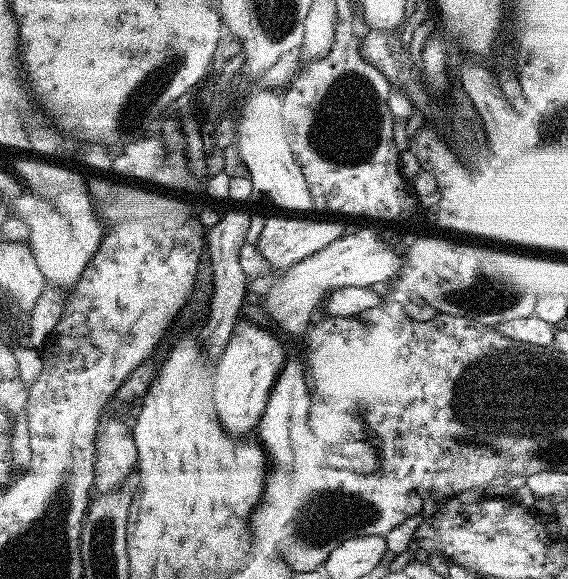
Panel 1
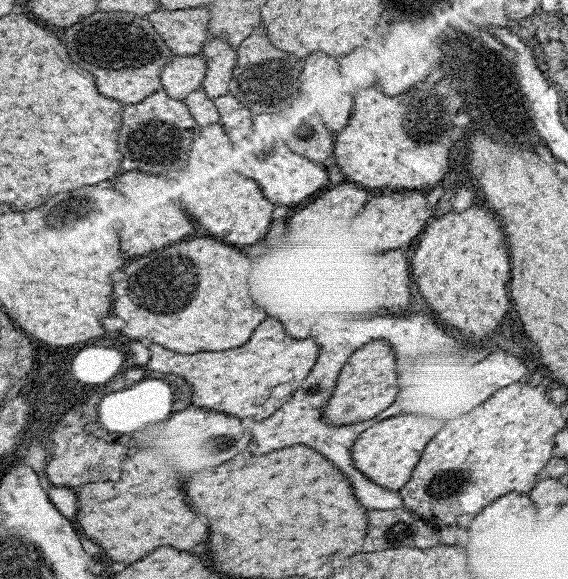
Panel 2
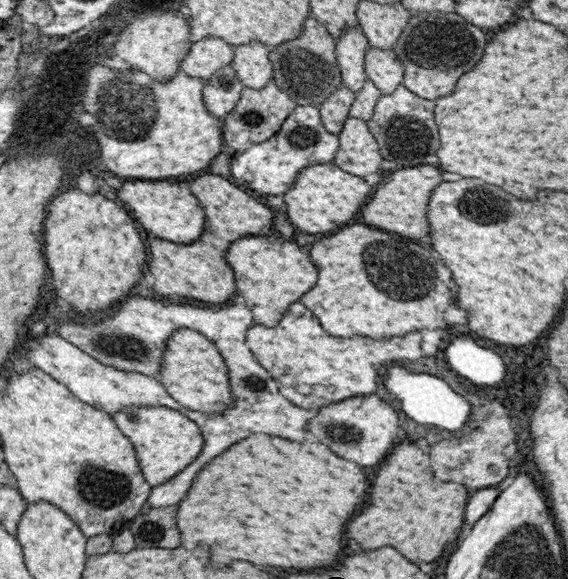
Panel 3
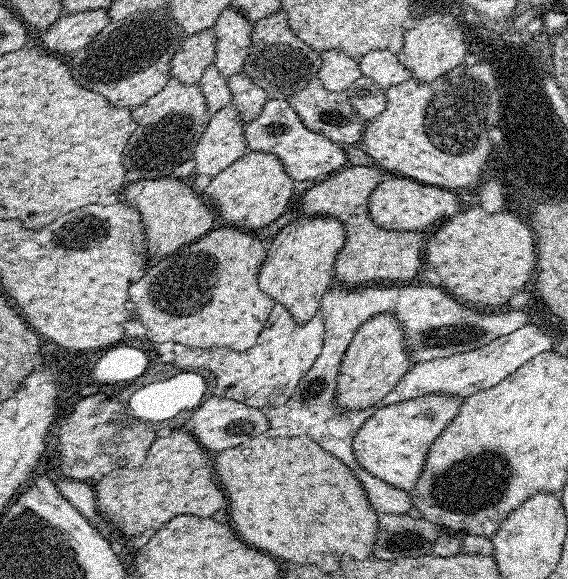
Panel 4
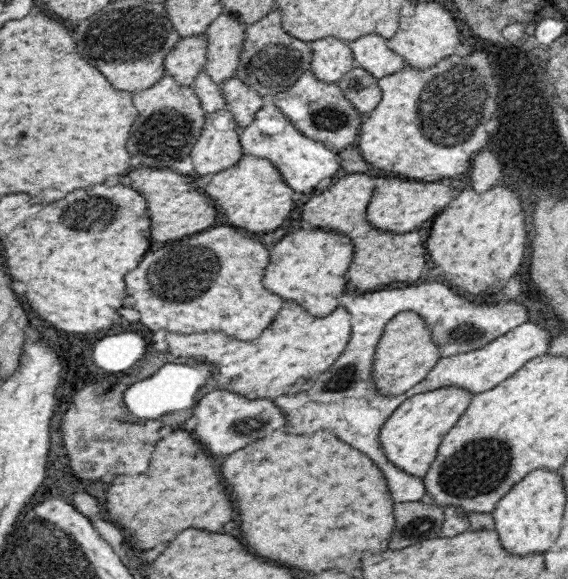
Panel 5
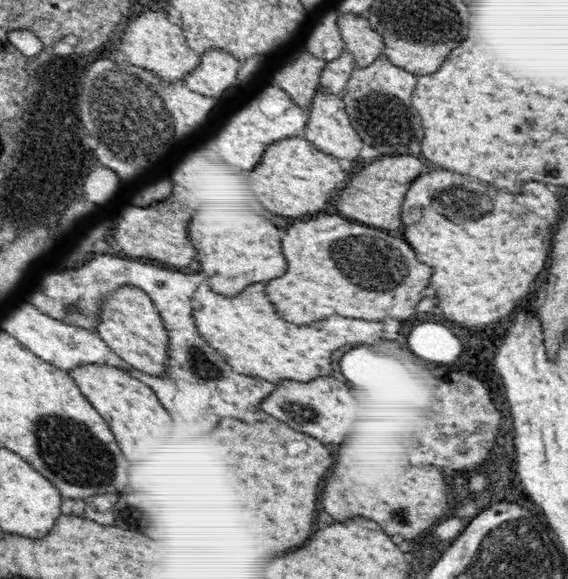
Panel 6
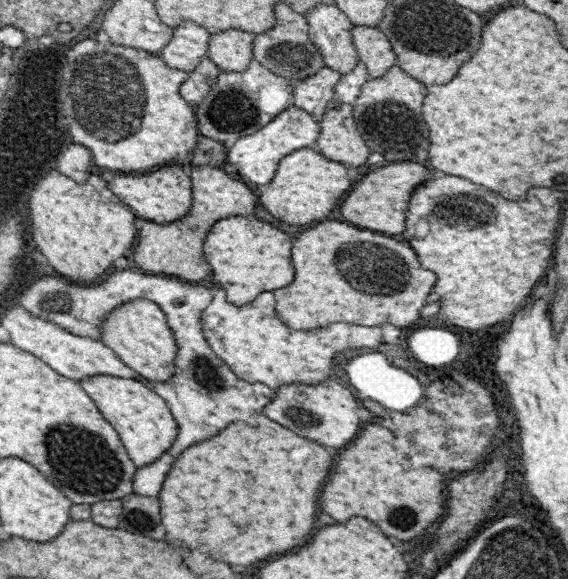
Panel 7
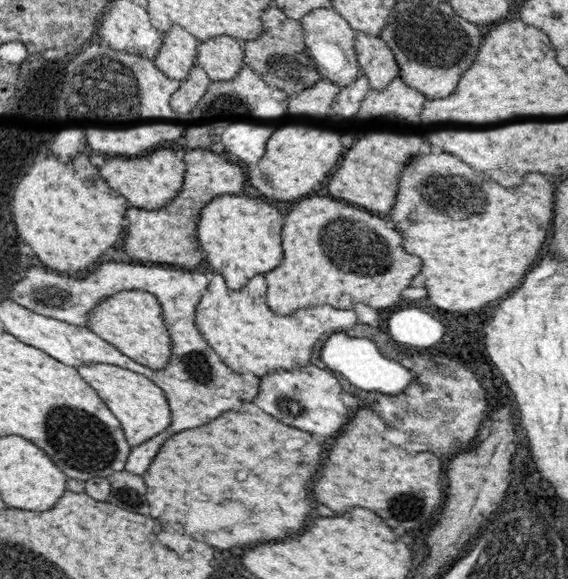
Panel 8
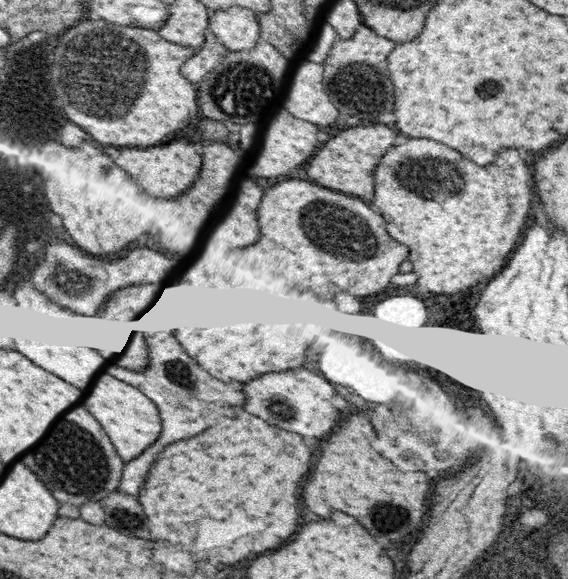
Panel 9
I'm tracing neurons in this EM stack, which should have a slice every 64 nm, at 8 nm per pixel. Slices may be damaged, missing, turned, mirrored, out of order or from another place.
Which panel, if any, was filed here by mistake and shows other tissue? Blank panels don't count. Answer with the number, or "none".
1

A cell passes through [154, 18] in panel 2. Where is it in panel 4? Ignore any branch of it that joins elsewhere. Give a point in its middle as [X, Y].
[198, 11]

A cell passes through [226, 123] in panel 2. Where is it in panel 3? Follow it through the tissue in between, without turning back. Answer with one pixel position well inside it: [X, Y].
[333, 112]

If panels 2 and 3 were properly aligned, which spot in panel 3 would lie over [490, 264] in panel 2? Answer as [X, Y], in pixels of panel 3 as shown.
[66, 251]

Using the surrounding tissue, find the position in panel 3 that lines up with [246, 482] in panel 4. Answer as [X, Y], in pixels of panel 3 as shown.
[320, 496]

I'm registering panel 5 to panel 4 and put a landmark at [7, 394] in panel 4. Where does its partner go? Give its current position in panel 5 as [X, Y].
[1, 386]

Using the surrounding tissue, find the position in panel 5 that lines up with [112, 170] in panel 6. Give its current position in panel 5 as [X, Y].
[478, 149]

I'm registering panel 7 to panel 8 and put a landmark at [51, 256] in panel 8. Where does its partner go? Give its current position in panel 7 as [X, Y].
[60, 256]

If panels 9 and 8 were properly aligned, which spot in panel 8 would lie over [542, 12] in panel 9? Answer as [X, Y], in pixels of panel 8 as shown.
[567, 76]

